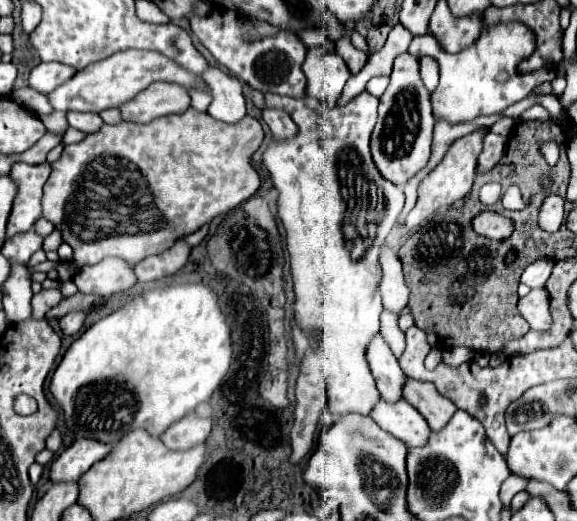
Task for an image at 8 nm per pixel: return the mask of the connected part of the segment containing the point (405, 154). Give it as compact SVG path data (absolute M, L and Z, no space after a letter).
M404 52L396 56L390 74L390 84L380 96L378 122L370 142L374 162L378 164L382 176L402 186L418 170L422 170L430 158L432 128L434 128L434 118L430 108L430 92L426 90L420 76L420 58L410 52Z

